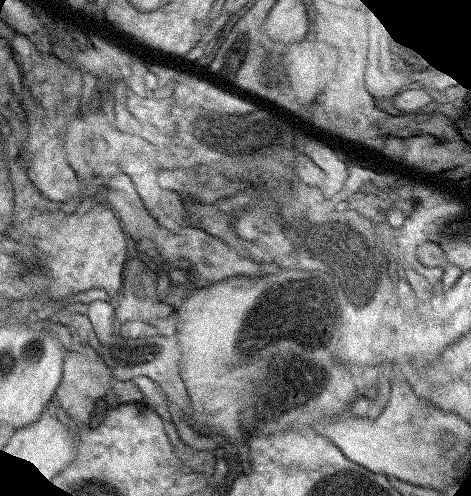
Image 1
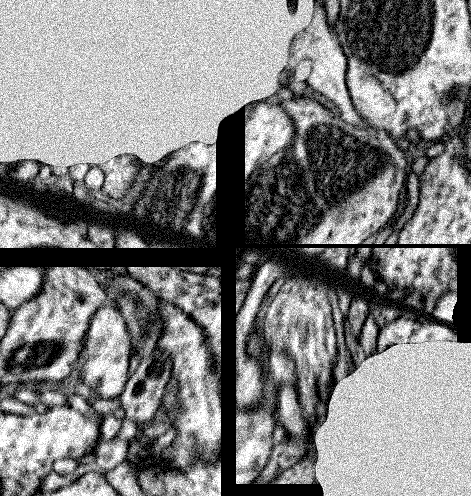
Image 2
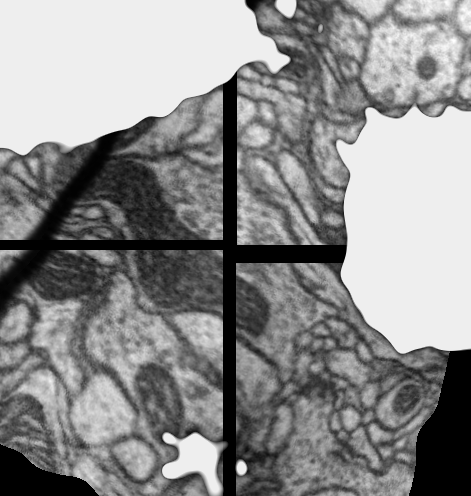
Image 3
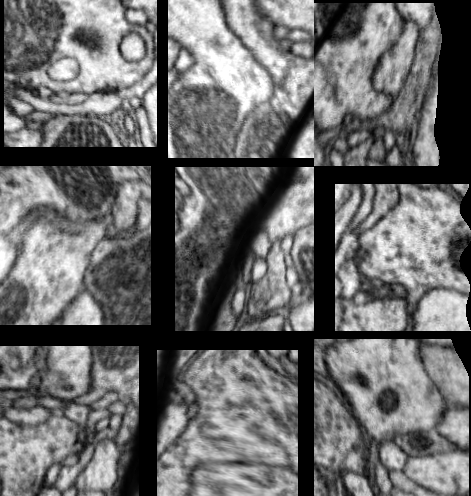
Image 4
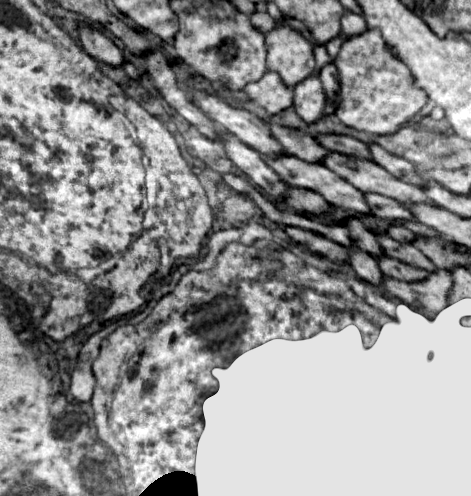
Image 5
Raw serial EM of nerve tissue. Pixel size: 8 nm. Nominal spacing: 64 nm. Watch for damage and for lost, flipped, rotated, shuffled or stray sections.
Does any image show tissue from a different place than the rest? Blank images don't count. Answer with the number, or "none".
5

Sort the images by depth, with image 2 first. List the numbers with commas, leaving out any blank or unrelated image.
2, 1, 4, 3

